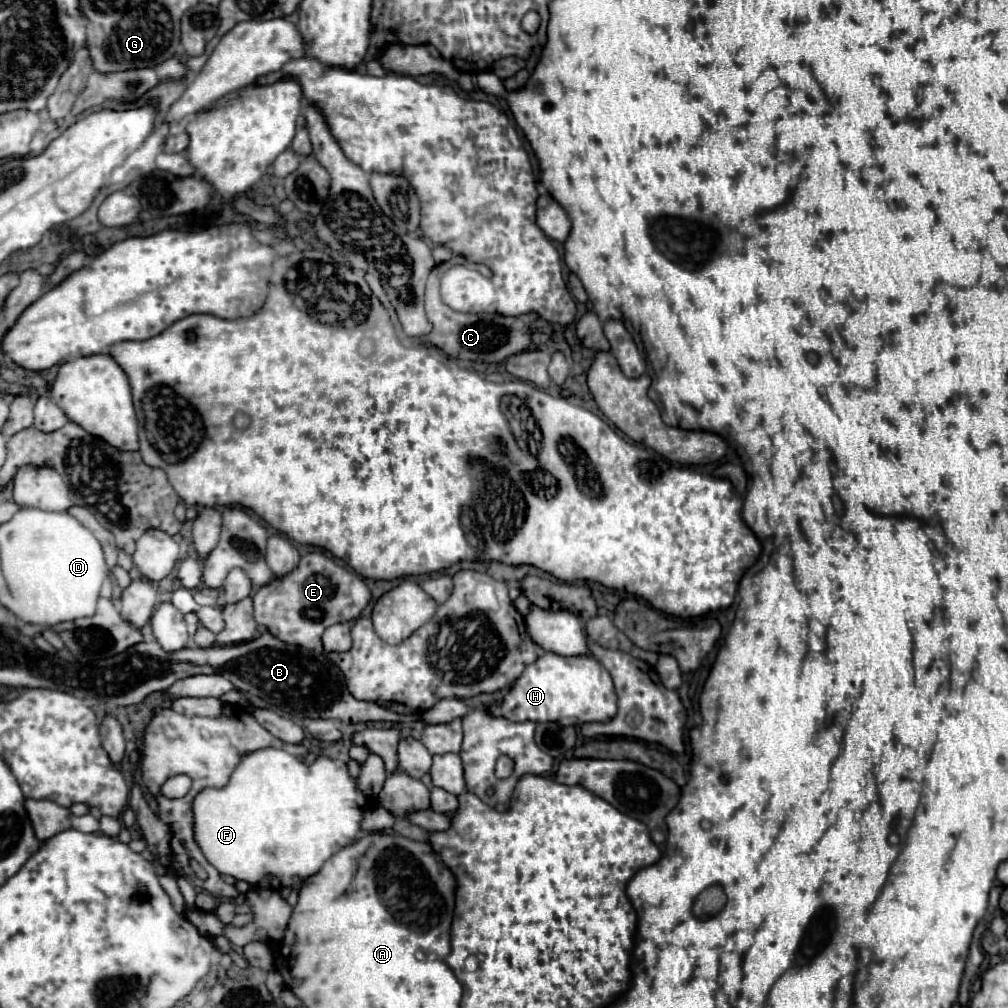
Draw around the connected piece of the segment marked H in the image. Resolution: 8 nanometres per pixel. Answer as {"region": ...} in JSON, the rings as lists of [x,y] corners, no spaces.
{"region":[[[545,653],[521,673],[499,703],[489,703],[487,711],[493,717],[507,717],[511,721],[581,725],[587,721],[609,721],[617,713],[617,695],[613,691],[611,675],[591,655],[559,657],[557,653]]]}

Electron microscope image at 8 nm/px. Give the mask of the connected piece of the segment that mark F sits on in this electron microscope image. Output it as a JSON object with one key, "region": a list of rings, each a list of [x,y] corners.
{"region":[[[267,747],[245,755],[225,787],[209,787],[195,797],[195,841],[207,861],[223,875],[233,875],[249,883],[271,883],[259,885],[271,889],[297,887],[303,879],[315,875],[333,853],[359,835],[359,823],[367,807],[369,799],[357,791],[345,763],[317,757],[311,765],[305,765],[283,749]]]}

